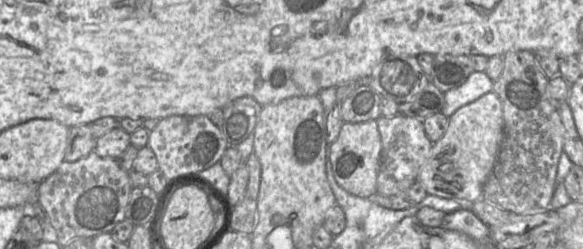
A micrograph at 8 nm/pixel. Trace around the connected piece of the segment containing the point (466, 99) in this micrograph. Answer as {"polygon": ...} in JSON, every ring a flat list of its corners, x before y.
{"polygon":[[485,71,471,73,464,84,444,93,445,101,440,113,449,118,462,106,493,91,493,84]]}

